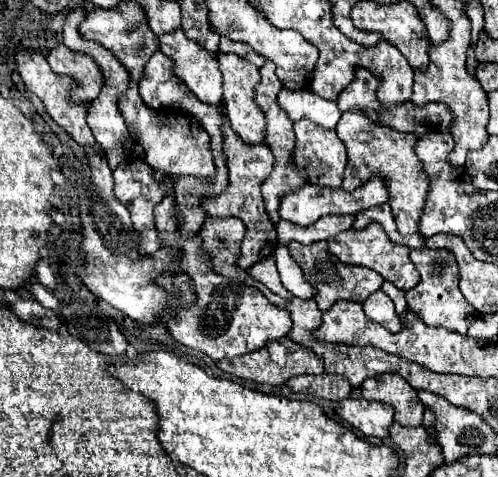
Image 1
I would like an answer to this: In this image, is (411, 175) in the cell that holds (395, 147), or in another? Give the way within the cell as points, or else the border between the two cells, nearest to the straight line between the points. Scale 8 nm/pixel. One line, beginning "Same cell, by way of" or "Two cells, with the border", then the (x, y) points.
Same cell, by way of (407, 162)

